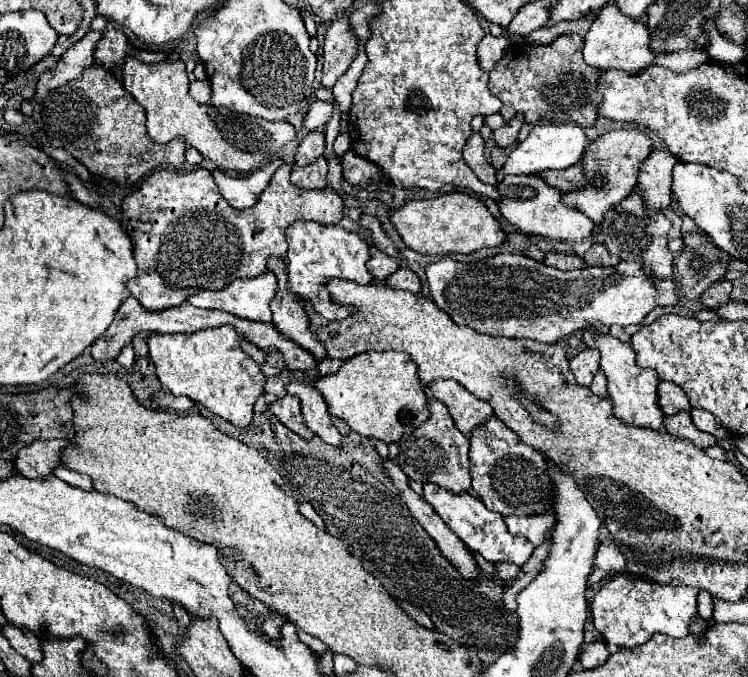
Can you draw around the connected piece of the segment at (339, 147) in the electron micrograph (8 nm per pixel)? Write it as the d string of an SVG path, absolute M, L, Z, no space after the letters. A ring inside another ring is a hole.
M339 132L339 136L335 138L335 144L333 144L333 150L335 154L345 154L347 150L351 150L351 138L347 132Z

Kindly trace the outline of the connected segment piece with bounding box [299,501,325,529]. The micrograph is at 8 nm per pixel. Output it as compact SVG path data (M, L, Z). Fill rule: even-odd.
M304 501L300 503L299 512L301 512L308 520L311 520L318 528L325 529L323 519L317 514L314 508L312 508L309 502Z

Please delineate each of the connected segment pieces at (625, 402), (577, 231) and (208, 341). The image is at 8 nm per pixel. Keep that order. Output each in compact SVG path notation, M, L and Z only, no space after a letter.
M587 330L583 332L583 340L589 348L597 348L601 352L601 370L607 376L607 390L609 398L613 402L613 416L621 422L637 428L651 428L661 434L665 434L665 416L659 408L659 396L657 396L657 384L659 376L655 370L643 370L635 364L635 352L629 344L613 338L611 334L591 336Z
M505 176L495 188L499 190L497 208L501 216L523 234L567 242L581 242L591 234L591 220L579 210L561 204L561 192L547 186L539 176Z
M233 326L201 330L193 336L153 334L147 342L159 382L175 396L191 398L197 406L207 408L237 428L251 424L253 404L265 392L265 376L261 368L243 354Z

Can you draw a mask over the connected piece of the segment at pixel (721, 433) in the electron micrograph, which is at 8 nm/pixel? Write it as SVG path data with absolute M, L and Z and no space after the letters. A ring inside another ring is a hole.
M691 410L691 418L693 418L693 422L695 422L695 426L697 426L699 430L711 432L711 434L715 434L719 440L729 436L729 432L721 426L721 422L719 422L713 414L709 414L709 412L705 412L705 410Z

